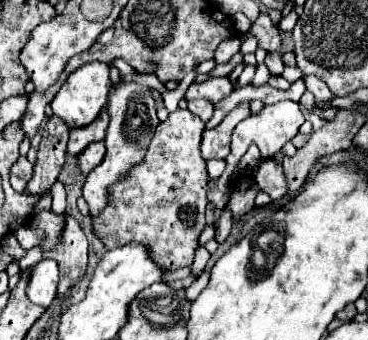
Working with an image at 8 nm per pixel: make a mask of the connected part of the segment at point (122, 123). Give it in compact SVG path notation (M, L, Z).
M123 80L115 86L115 92L109 96L109 126L107 126L107 134L105 134L105 146L107 146L107 154L101 162L101 166L93 168L83 184L83 198L89 204L91 214L99 214L105 208L107 202L107 188L121 178L121 174L125 174L125 170L129 170L129 166L133 166L133 162L141 162L141 158L145 156L145 146L149 146L149 138L153 136L155 126L159 124L157 114L155 114L155 100L149 92L149 88L139 86L137 82L129 82Z

